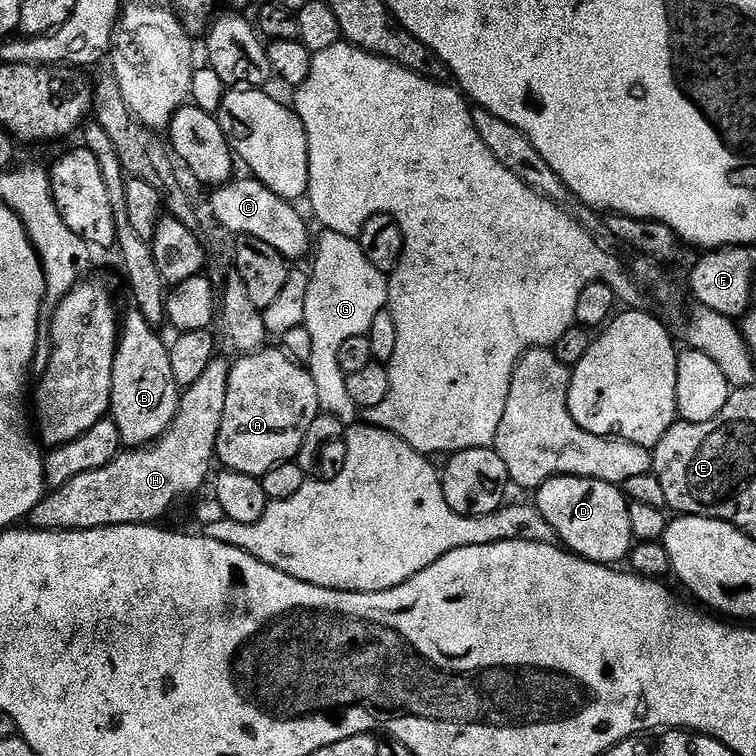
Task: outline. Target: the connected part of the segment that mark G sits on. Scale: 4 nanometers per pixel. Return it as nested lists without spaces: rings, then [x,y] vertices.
[[[323,229],[319,234],[314,248],[314,257],[316,256],[314,268],[309,273],[306,302],[304,302],[303,327],[308,330],[310,340],[312,340],[312,354],[306,364],[314,384],[316,384],[321,411],[325,415],[334,417],[341,425],[351,426],[357,423],[358,409],[356,403],[350,398],[349,390],[346,389],[347,375],[339,368],[338,352],[350,338],[367,335],[374,318],[380,312],[385,311],[385,308],[380,305],[380,279],[385,276],[385,273],[367,261],[366,254],[363,253],[359,241],[355,237],[328,229]]]

